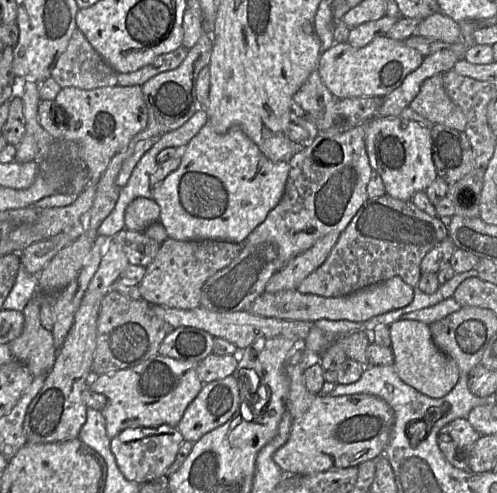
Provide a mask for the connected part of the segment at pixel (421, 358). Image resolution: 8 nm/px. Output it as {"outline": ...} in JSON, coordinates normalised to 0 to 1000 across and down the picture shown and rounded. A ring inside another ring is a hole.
{"outline":[[[801,649],[783,659],[793,744],[805,769],[845,797],[889,807],[918,781],[926,755],[918,736],[871,694],[863,659],[839,649]]]}

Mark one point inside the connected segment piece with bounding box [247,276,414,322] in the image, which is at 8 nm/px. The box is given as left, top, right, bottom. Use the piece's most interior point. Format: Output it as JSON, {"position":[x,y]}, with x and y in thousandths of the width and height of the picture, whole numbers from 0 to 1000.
{"position":[728,619]}

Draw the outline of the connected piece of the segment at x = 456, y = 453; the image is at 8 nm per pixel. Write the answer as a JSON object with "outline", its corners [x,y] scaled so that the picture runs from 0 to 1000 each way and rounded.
{"outline":[[[920,848],[885,870],[881,905],[907,943],[944,953],[952,905],[966,884],[940,850]]]}

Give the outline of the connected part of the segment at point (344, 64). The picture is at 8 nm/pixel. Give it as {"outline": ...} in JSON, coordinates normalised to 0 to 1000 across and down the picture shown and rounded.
{"outline":[[[767,73],[728,97],[710,95],[702,85],[672,87],[646,108],[638,144],[650,170],[678,201],[773,197],[801,178],[817,154],[849,130],[853,118],[813,83]]]}

